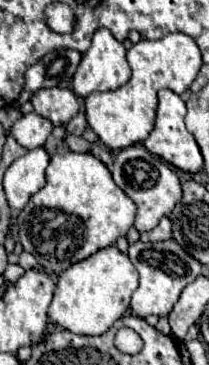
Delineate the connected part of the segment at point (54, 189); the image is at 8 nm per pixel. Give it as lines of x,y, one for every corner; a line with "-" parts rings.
62,150
52,154
46,170
46,186
36,192
18,214
18,240
38,264
58,274
100,248
116,244
116,240
132,228
134,216
136,204
114,184
102,160
90,152
76,154

